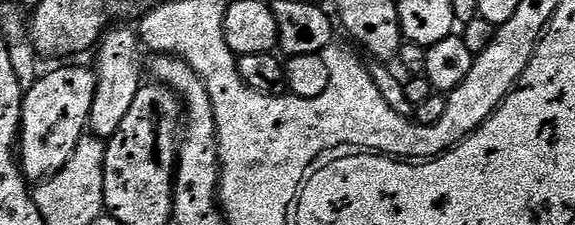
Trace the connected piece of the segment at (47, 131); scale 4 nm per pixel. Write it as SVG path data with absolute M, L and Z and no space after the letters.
M60 67L49 75L41 74L32 89L24 93L24 108L20 118L18 158L25 179L43 181L58 173L76 143L85 138L86 120L96 92L96 73L88 67Z

